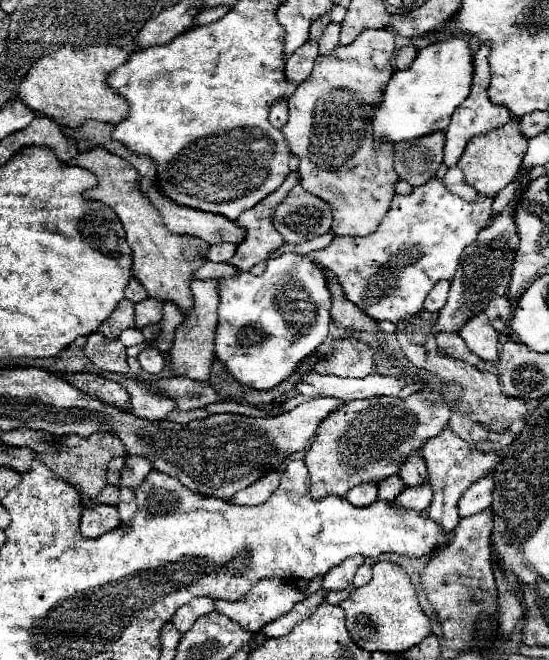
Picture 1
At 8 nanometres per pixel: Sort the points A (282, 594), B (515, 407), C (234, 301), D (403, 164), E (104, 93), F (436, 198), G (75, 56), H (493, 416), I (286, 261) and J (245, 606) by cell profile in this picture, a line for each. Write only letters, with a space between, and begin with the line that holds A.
A J
B H
C I
D
E G
F

